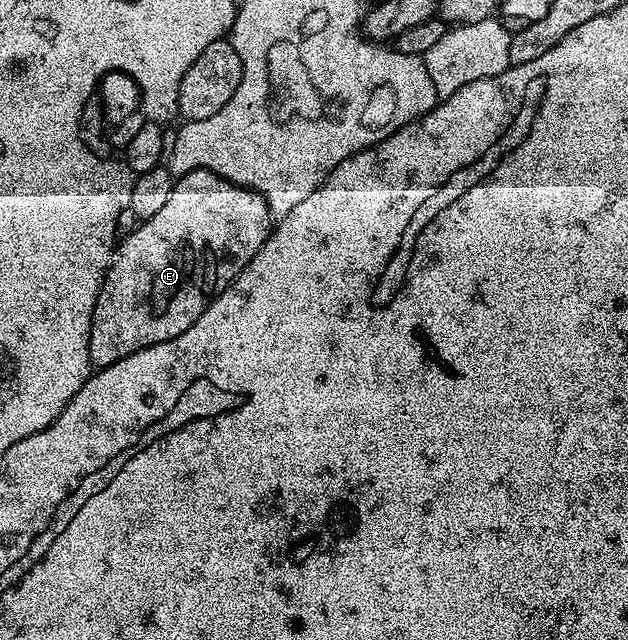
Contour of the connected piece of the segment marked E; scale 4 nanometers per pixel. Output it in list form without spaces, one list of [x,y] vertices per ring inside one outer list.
[[[197,169],[188,175],[177,178],[172,187],[172,195],[169,197],[168,203],[164,203],[164,208],[157,215],[152,215],[152,219],[135,224],[131,232],[125,234],[114,246],[114,254],[110,260],[110,265],[106,268],[106,274],[98,292],[94,318],[90,328],[91,366],[95,370],[100,370],[136,351],[144,351],[156,343],[164,343],[176,339],[176,335],[184,335],[184,331],[188,331],[188,327],[192,327],[192,323],[196,323],[196,319],[200,319],[200,315],[204,315],[204,311],[214,299],[219,297],[238,278],[240,271],[244,271],[244,267],[248,267],[250,260],[258,254],[262,244],[270,237],[271,228],[272,218],[268,203],[255,189],[245,189],[242,185],[233,185],[232,182],[218,177],[207,169]]]

